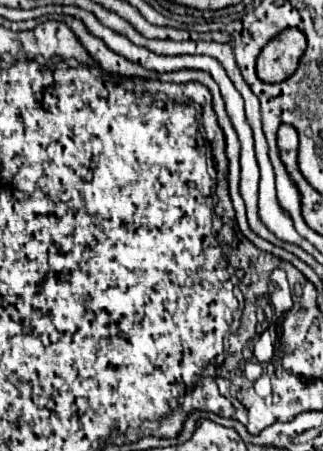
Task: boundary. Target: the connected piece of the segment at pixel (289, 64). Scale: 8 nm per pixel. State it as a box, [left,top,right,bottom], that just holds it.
[256,28,306,82]

